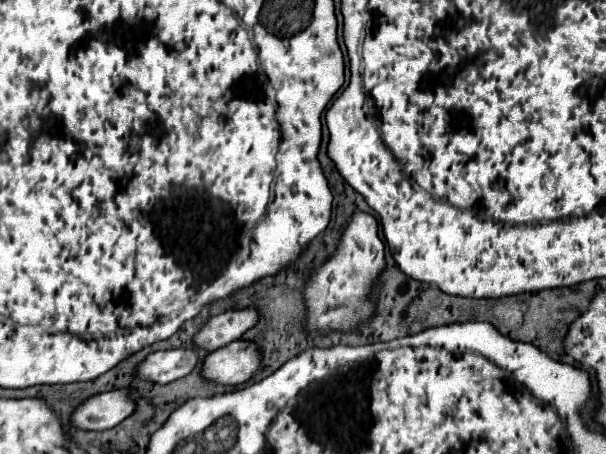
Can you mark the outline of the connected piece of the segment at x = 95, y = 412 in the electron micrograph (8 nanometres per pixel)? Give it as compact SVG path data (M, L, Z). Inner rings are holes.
M131 390L101 392L81 402L71 414L71 426L81 430L111 430L135 410Z

